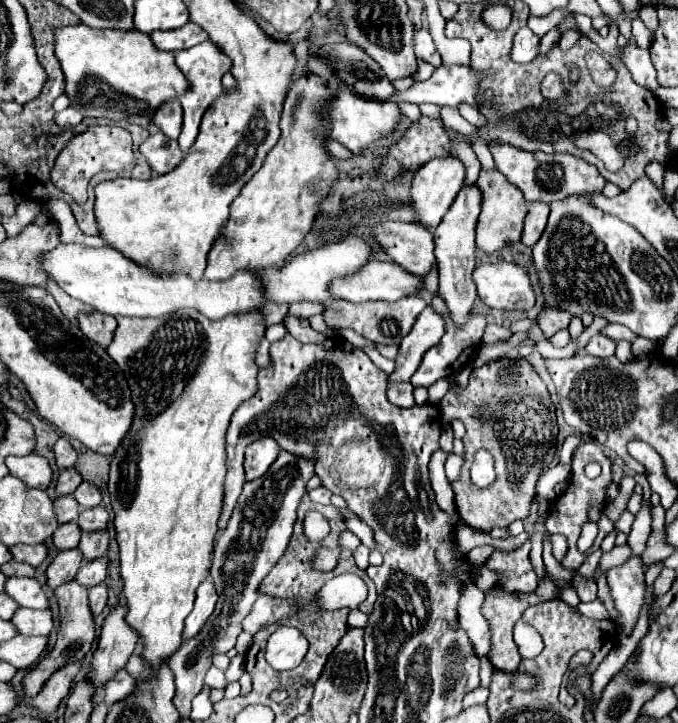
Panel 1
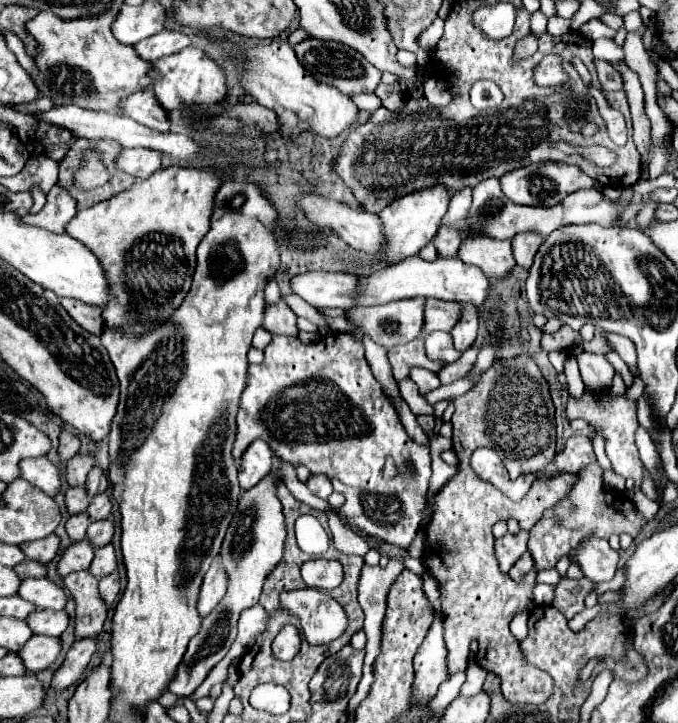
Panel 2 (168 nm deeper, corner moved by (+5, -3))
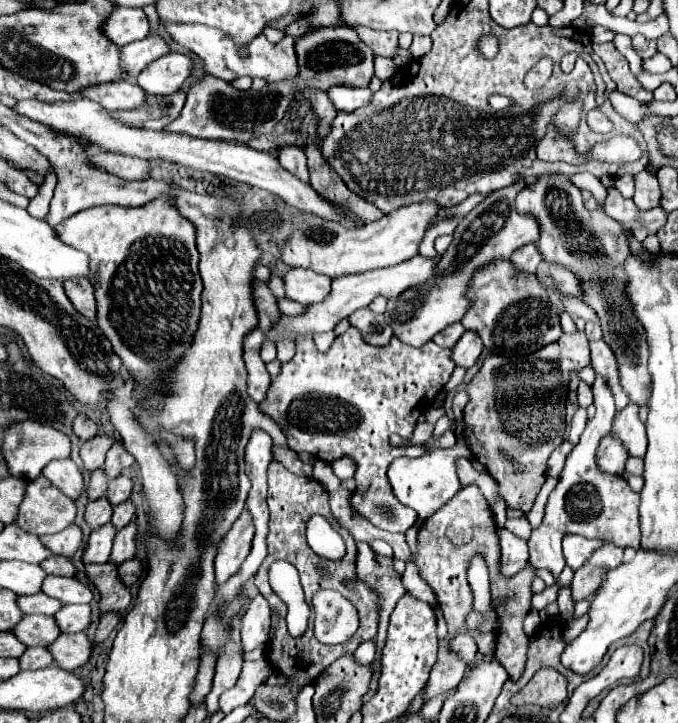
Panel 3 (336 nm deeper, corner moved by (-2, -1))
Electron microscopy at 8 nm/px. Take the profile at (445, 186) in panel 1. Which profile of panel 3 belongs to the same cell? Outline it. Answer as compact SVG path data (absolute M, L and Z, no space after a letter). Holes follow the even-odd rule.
M419 201L403 205L393 213L387 213L381 219L357 229L349 229L349 225L337 225L335 221L321 221L321 217L313 217L307 213L297 213L295 231L281 251L281 259L289 267L313 269L331 279L391 267L419 253L419 245L427 229L437 223L437 215L441 209L443 207L437 205L437 201Z

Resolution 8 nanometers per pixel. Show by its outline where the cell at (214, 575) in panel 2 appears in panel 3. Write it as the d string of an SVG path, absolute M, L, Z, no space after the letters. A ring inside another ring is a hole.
M245 509L229 529L225 539L221 541L221 547L217 549L217 557L215 557L217 585L227 583L229 577L233 577L241 569L245 557L251 551L251 539L253 539L253 521Z

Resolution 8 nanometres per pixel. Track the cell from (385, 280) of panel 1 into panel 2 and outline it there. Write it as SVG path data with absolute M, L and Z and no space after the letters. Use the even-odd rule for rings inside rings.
M306 271L290 279L290 289L298 297L302 297L306 303L314 307L342 307L350 309L354 307L352 295L358 289L358 275L342 273L342 271Z

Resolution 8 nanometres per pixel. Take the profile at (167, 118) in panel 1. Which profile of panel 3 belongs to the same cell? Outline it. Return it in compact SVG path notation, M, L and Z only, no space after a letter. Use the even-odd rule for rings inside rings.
M131 81L97 85L97 89L87 89L81 95L91 101L97 101L109 111L141 109L141 105L145 105L145 99L147 99L147 93L143 89L137 89L137 83L131 83Z

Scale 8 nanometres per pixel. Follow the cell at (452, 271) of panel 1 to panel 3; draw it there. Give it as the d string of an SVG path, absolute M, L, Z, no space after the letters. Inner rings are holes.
M465 331L463 337L457 341L457 345L453 347L451 357L453 357L455 365L461 365L461 367L469 369L479 359L481 351L483 351L483 341L481 341L479 333Z

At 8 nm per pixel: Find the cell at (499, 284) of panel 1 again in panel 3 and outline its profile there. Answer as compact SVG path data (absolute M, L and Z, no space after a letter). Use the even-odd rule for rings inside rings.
M417 255L405 263L393 265L393 267L385 267L385 269L377 269L377 271L367 271L367 273L359 273L359 275L349 275L349 277L337 277L333 279L333 289L329 293L329 297L317 305L309 305L307 313L301 317L281 317L281 321L271 329L271 333L267 335L267 341L277 341L279 335L289 335L289 333L299 333L299 335L315 335L315 333L325 333L331 331L337 321L349 317L353 311L367 307L375 297L383 295L387 299L395 299L397 295L401 295L403 291L423 285L427 283L433 275L435 275L435 267L437 267L437 257L429 259L423 255Z

